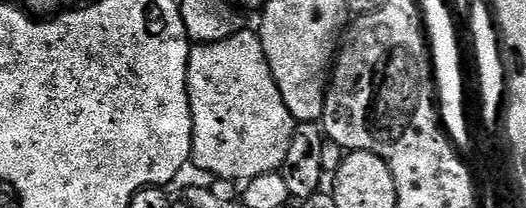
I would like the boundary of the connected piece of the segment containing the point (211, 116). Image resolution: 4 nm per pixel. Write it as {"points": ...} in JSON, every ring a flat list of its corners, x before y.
{"points":[[241,30,235,32,230,38,226,38,222,42,214,42,213,44,196,44,188,53,188,101,192,107,192,159,193,165,197,164,204,172,209,172,209,177,219,178,221,180,235,180,237,182,247,182,258,178,258,174,266,174,267,172,275,172,283,169,284,159,286,158,286,150,290,150,290,138,294,134,298,121,292,117,290,110,286,110,286,102,282,102,282,94,278,94,278,82,274,82,274,74,270,74,270,66,266,62,266,54,262,50,262,42,260,41,259,35,255,31,247,32,247,30]]}

